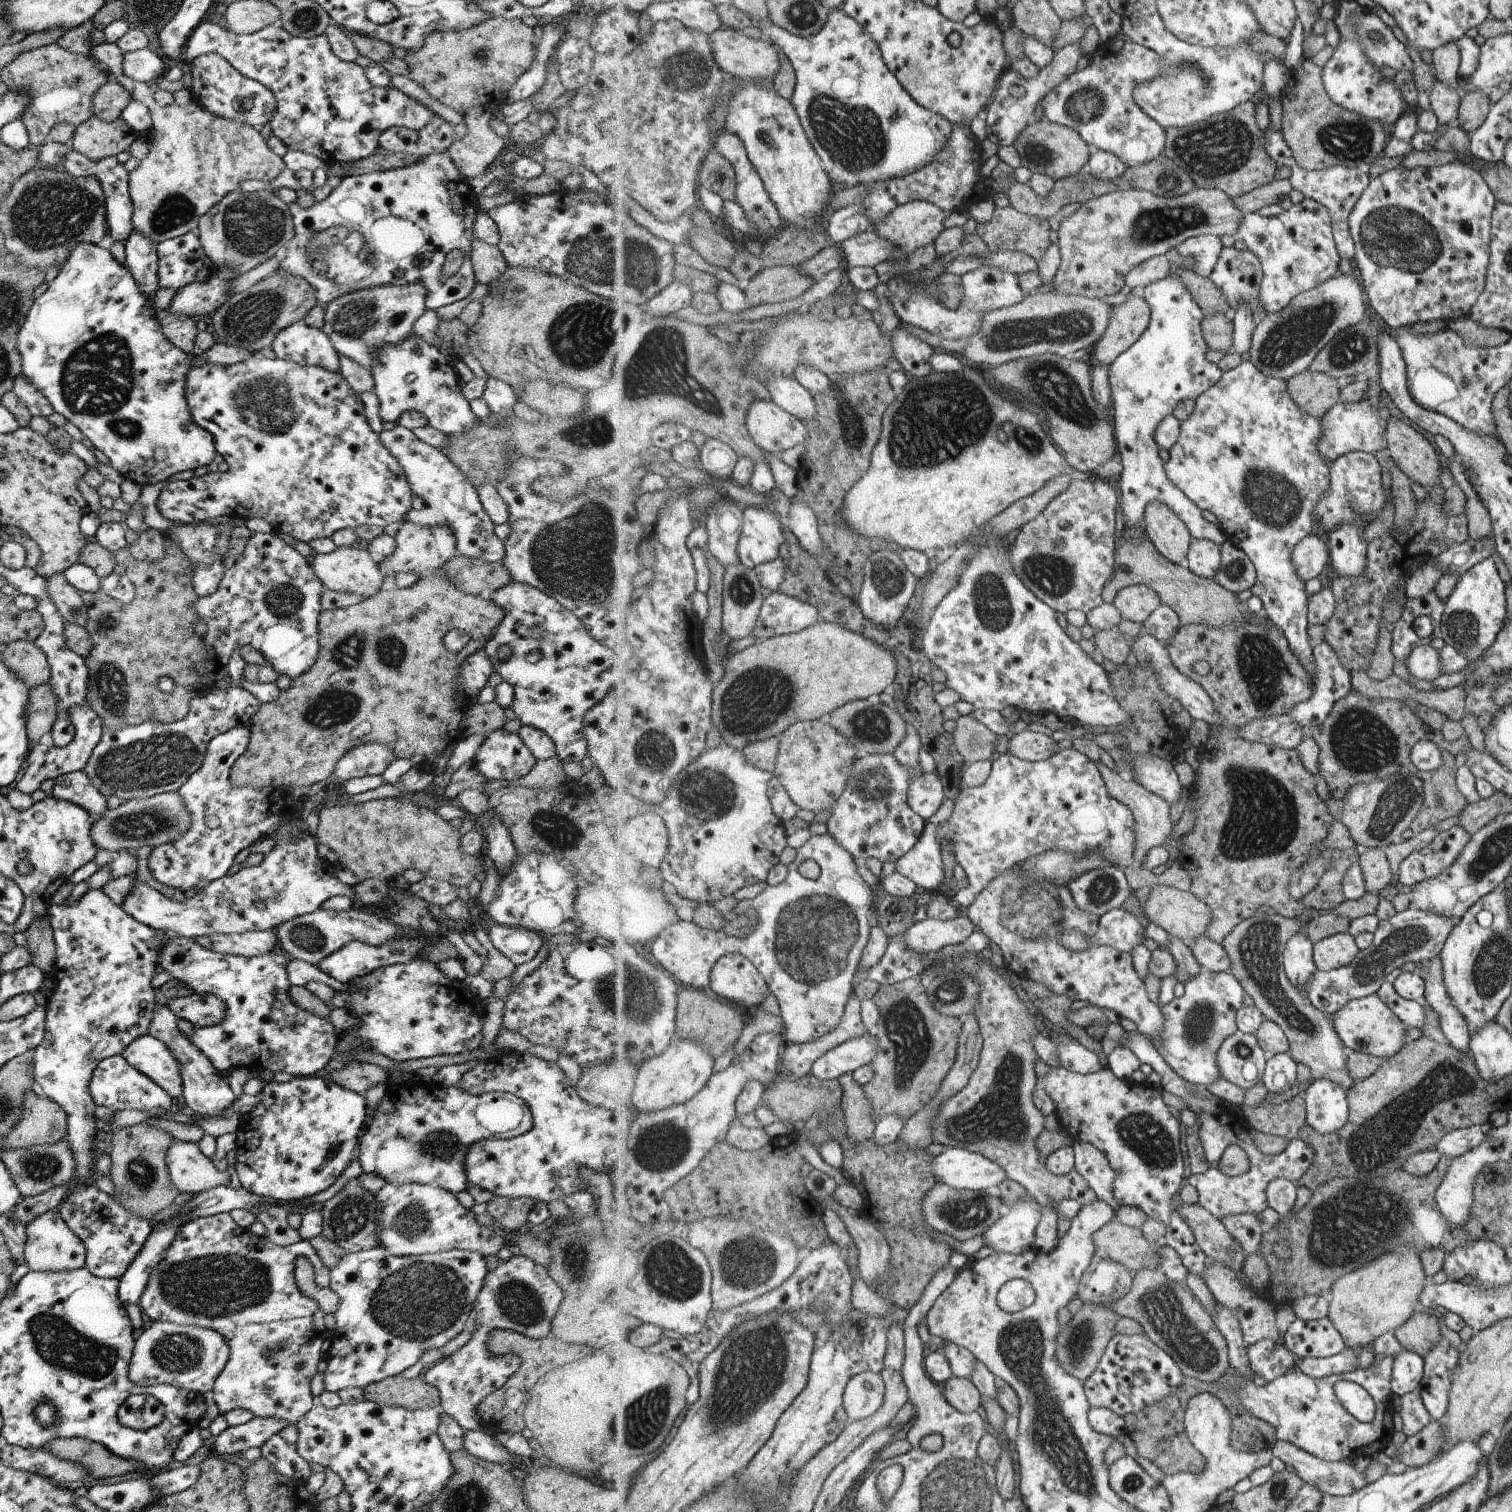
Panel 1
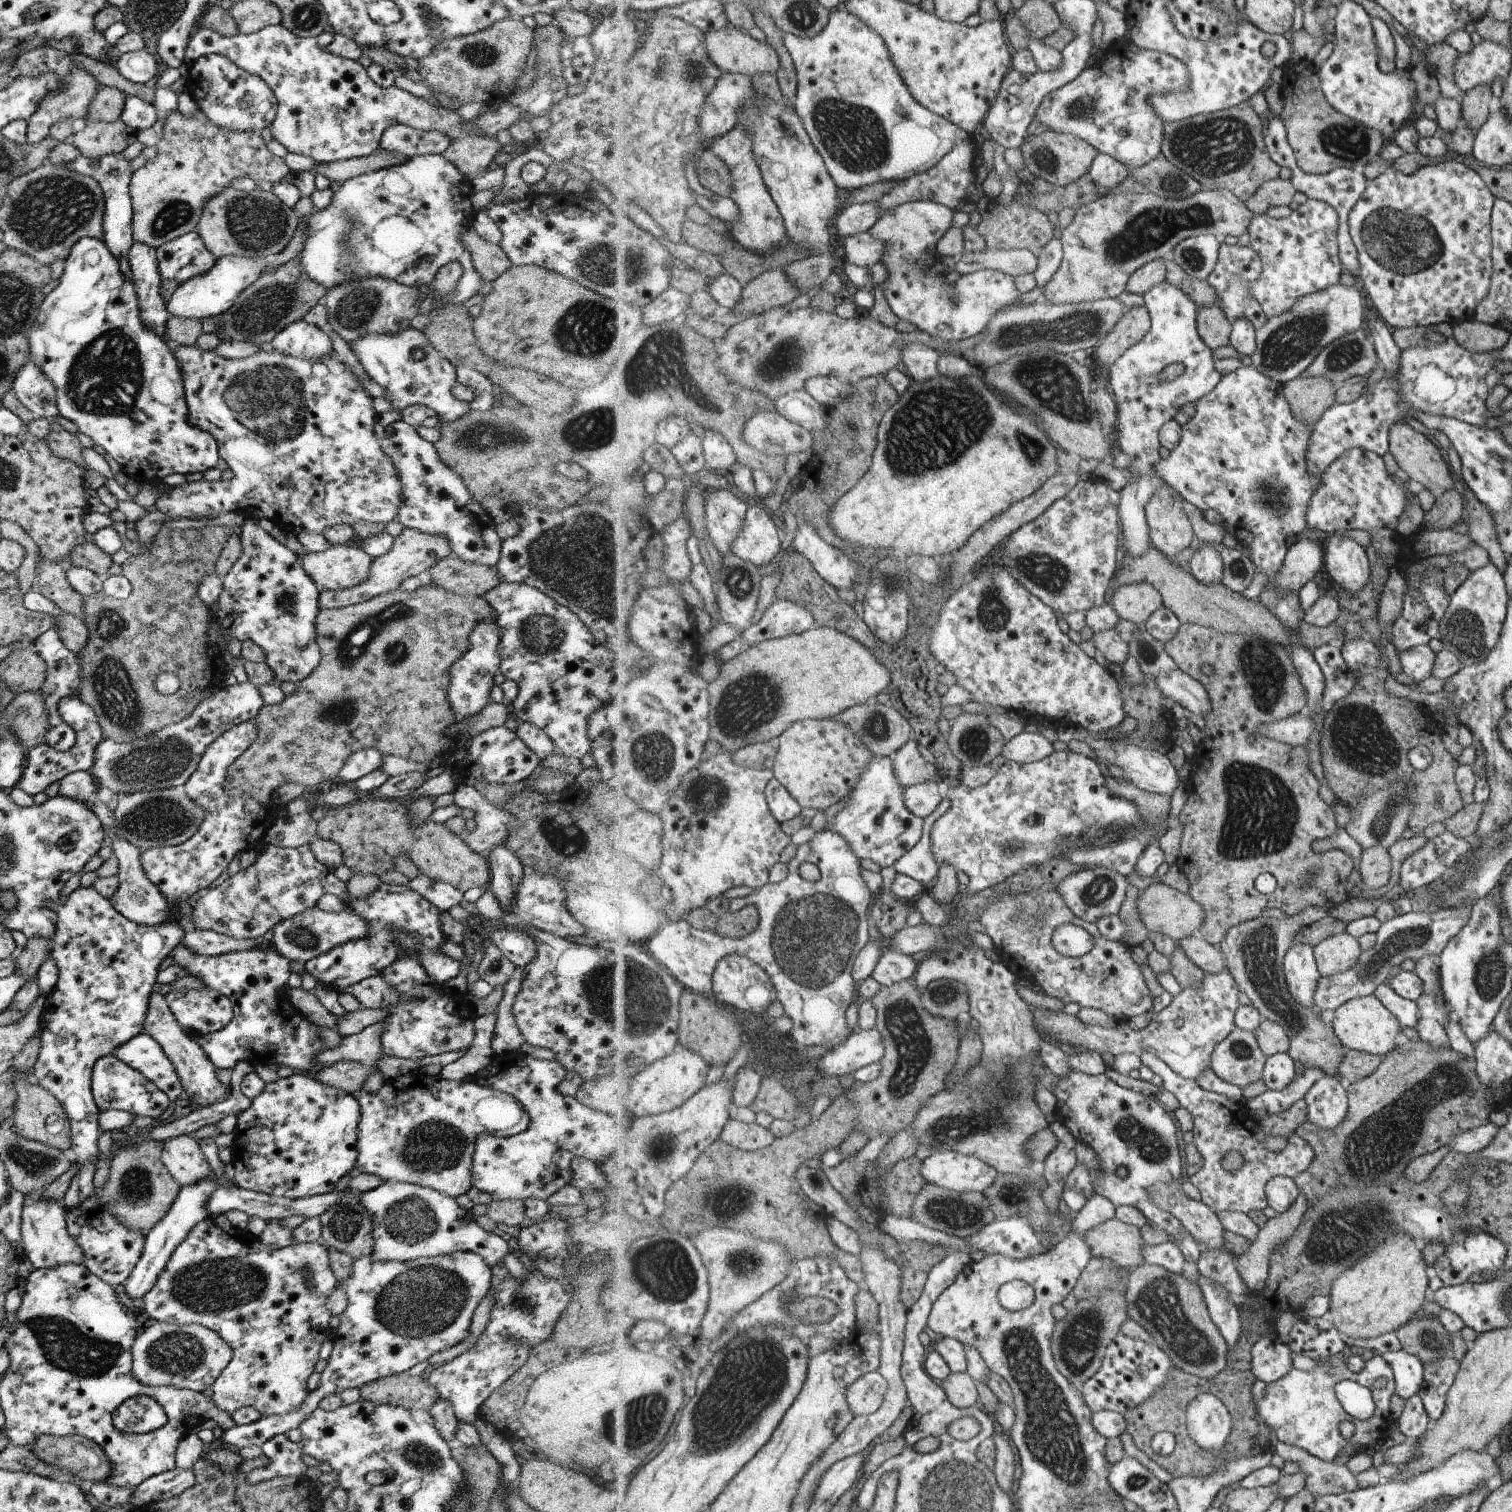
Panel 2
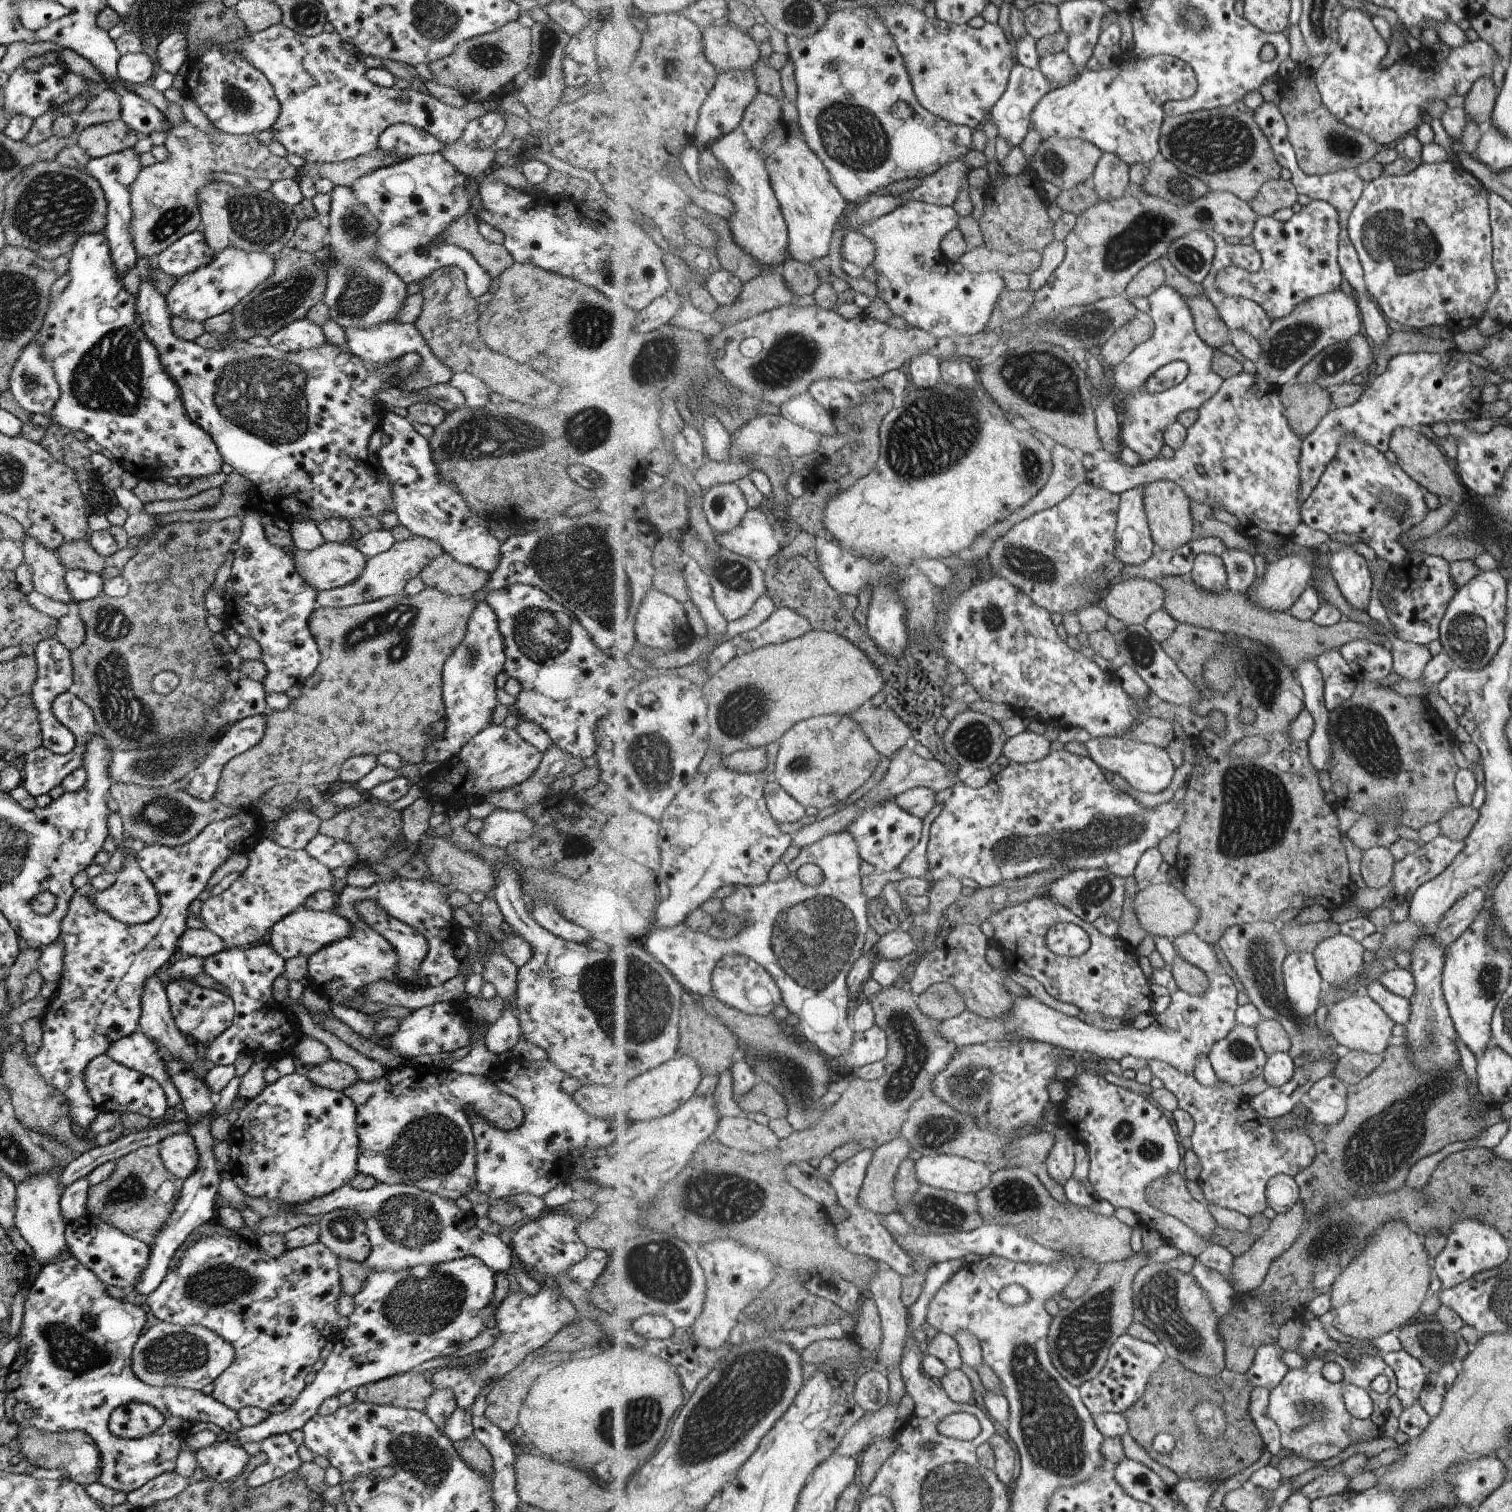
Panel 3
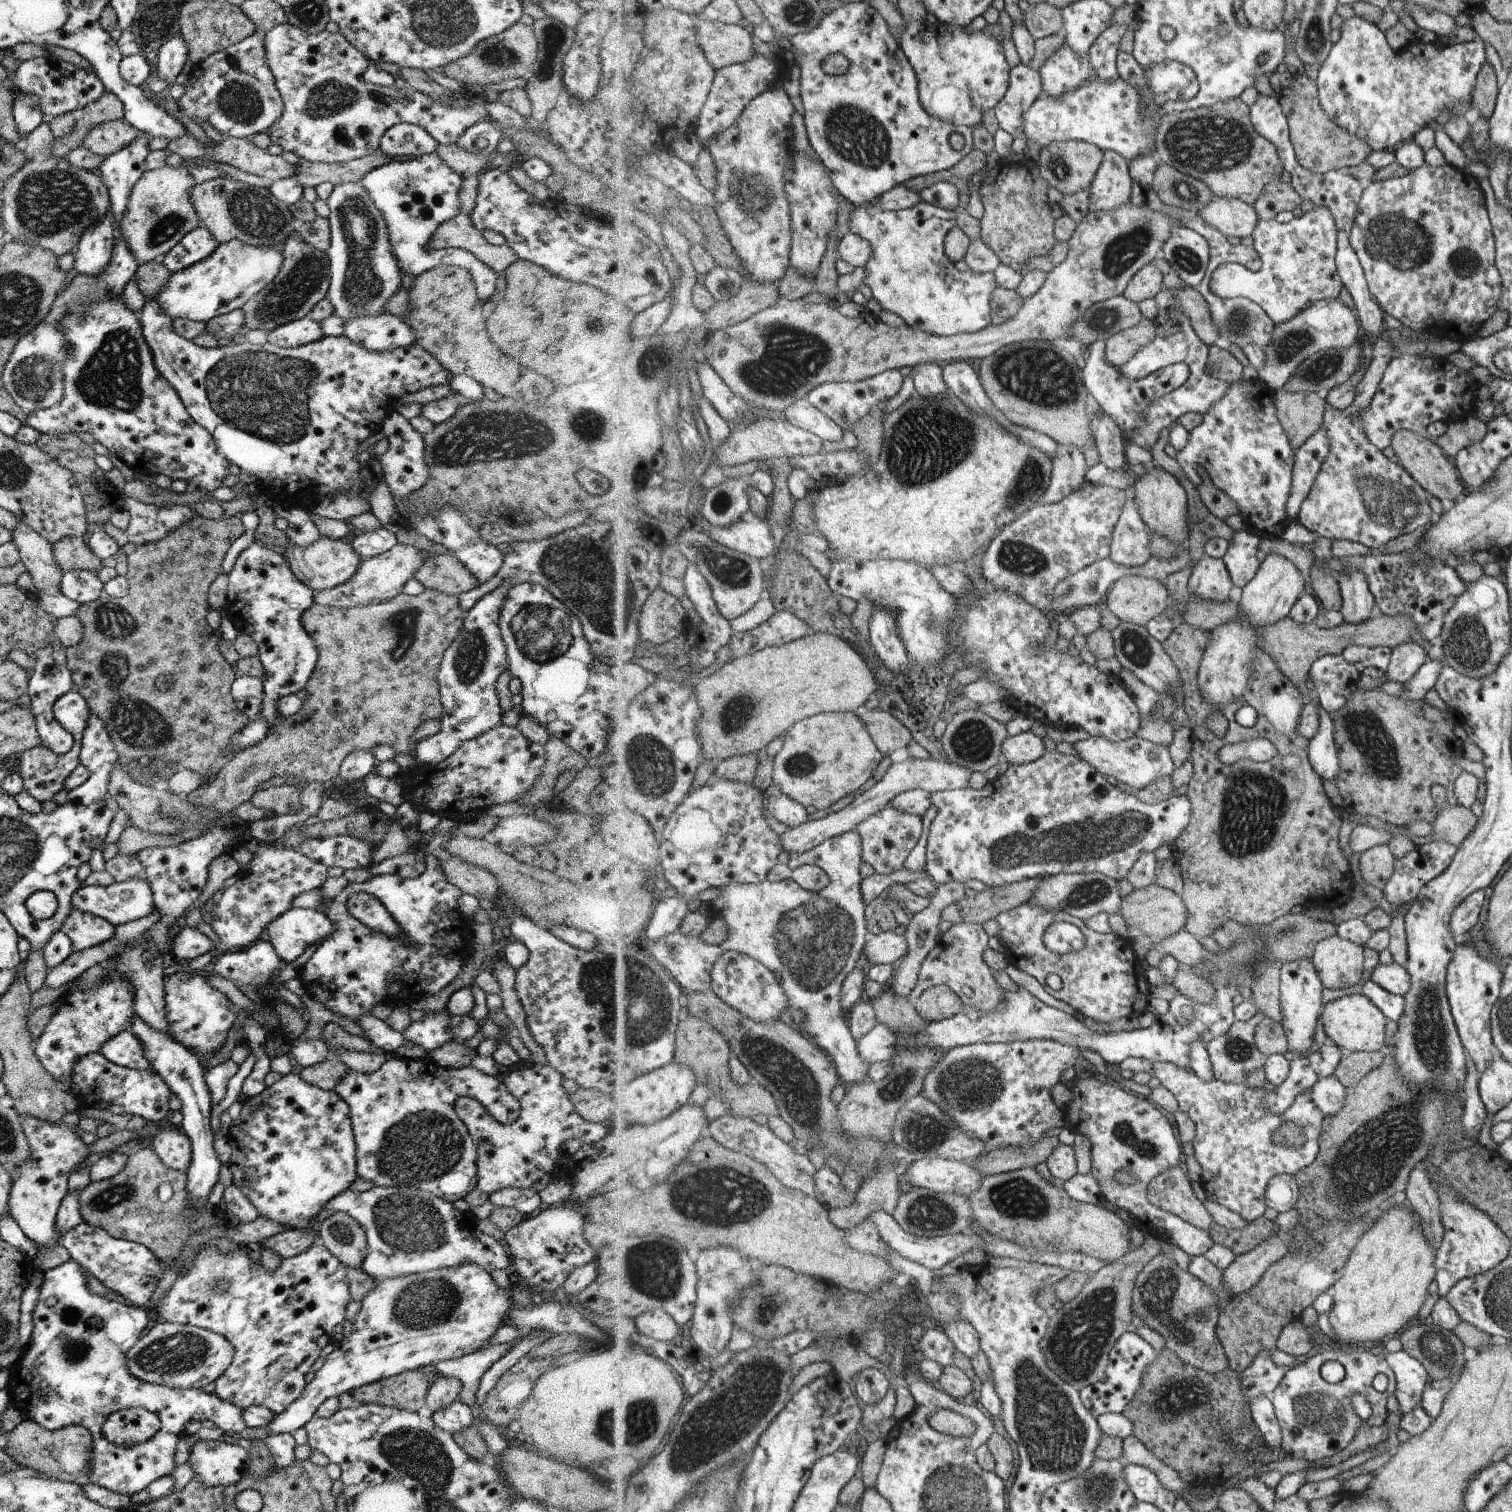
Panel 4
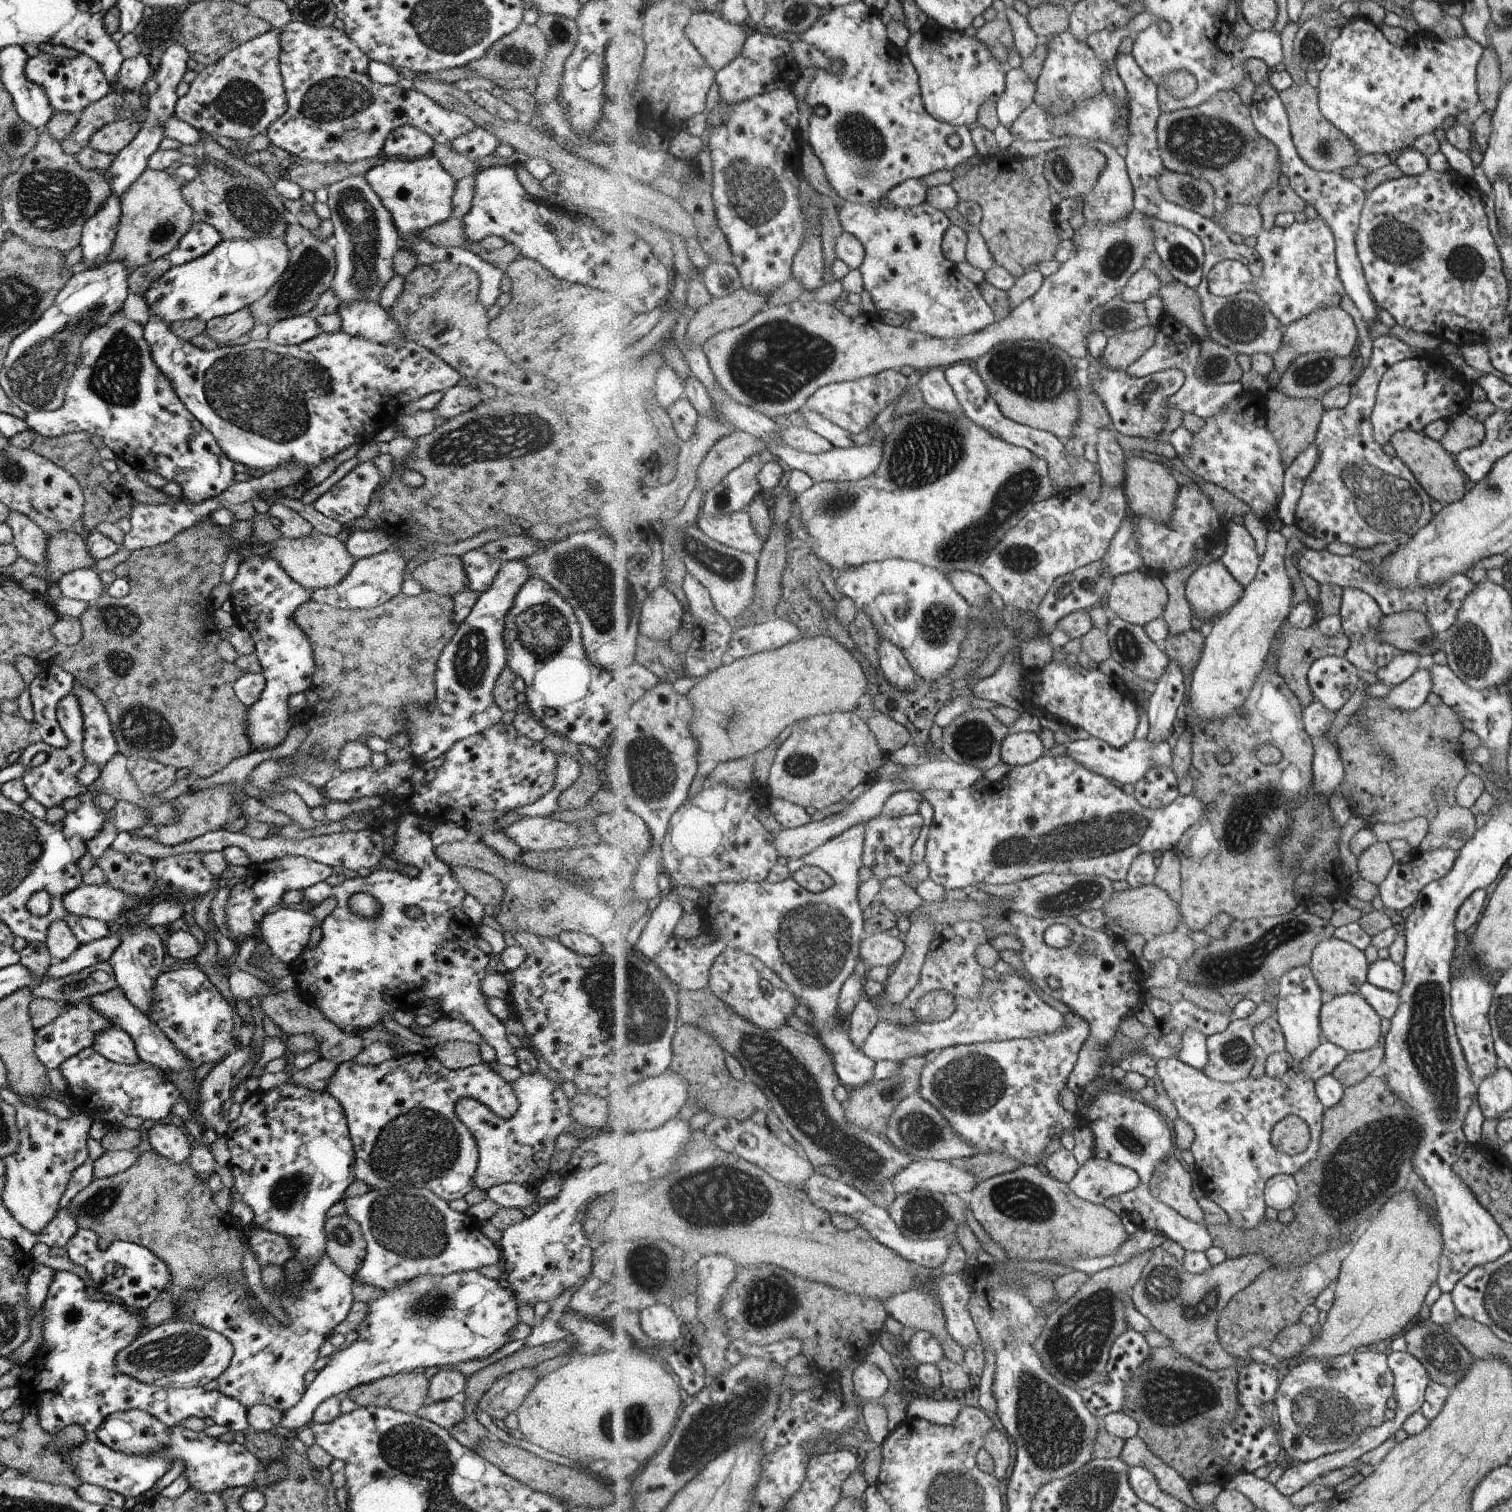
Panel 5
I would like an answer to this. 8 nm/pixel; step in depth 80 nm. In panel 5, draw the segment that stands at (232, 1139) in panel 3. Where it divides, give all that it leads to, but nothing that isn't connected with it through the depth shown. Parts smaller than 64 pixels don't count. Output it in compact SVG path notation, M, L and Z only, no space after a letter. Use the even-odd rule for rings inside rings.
M287 1080L268 1091L249 1092L240 1104L239 1115L228 1122L222 1137L230 1152L226 1166L233 1176L232 1188L253 1212L253 1224L288 1240L292 1257L281 1266L284 1280L287 1283L303 1281L312 1265L326 1254L325 1212L342 1200L345 1188L354 1180L354 1152L343 1109L325 1091L312 1091Z

